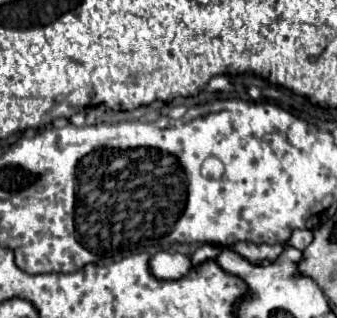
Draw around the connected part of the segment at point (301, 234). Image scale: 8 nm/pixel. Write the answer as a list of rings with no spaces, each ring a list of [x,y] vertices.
[[[295,230],[287,244],[293,246],[293,248],[299,248],[299,250],[305,250],[311,240],[313,240],[313,232],[311,230]]]

